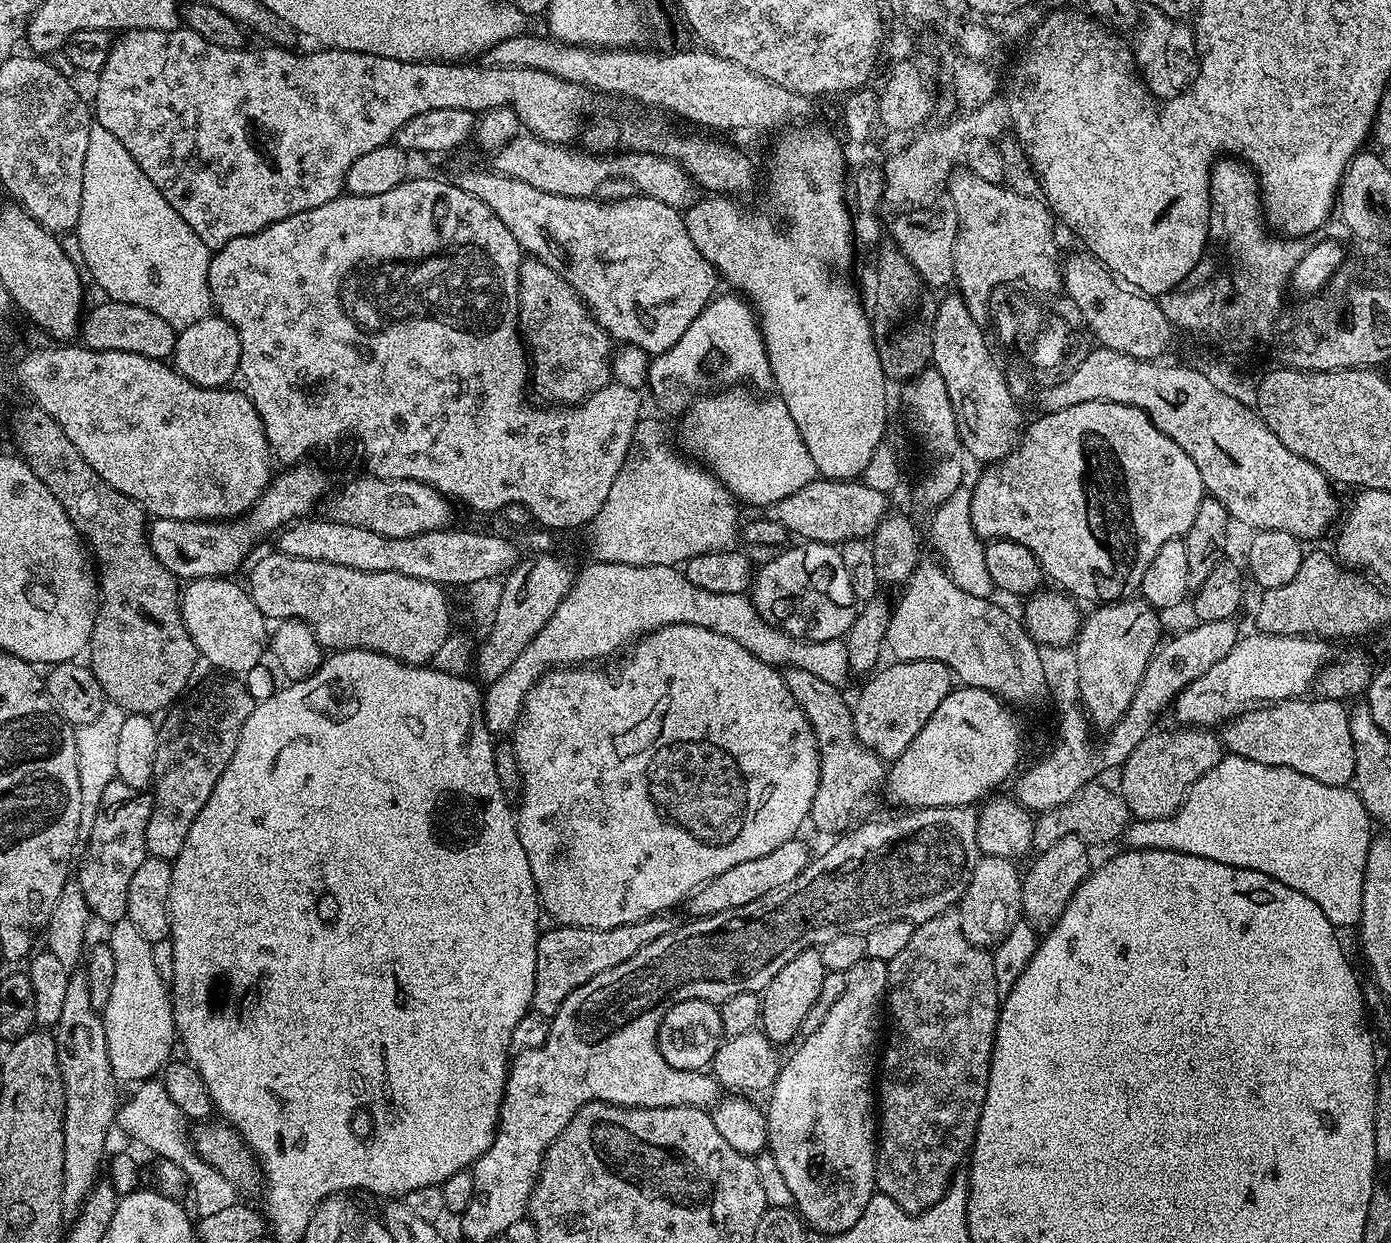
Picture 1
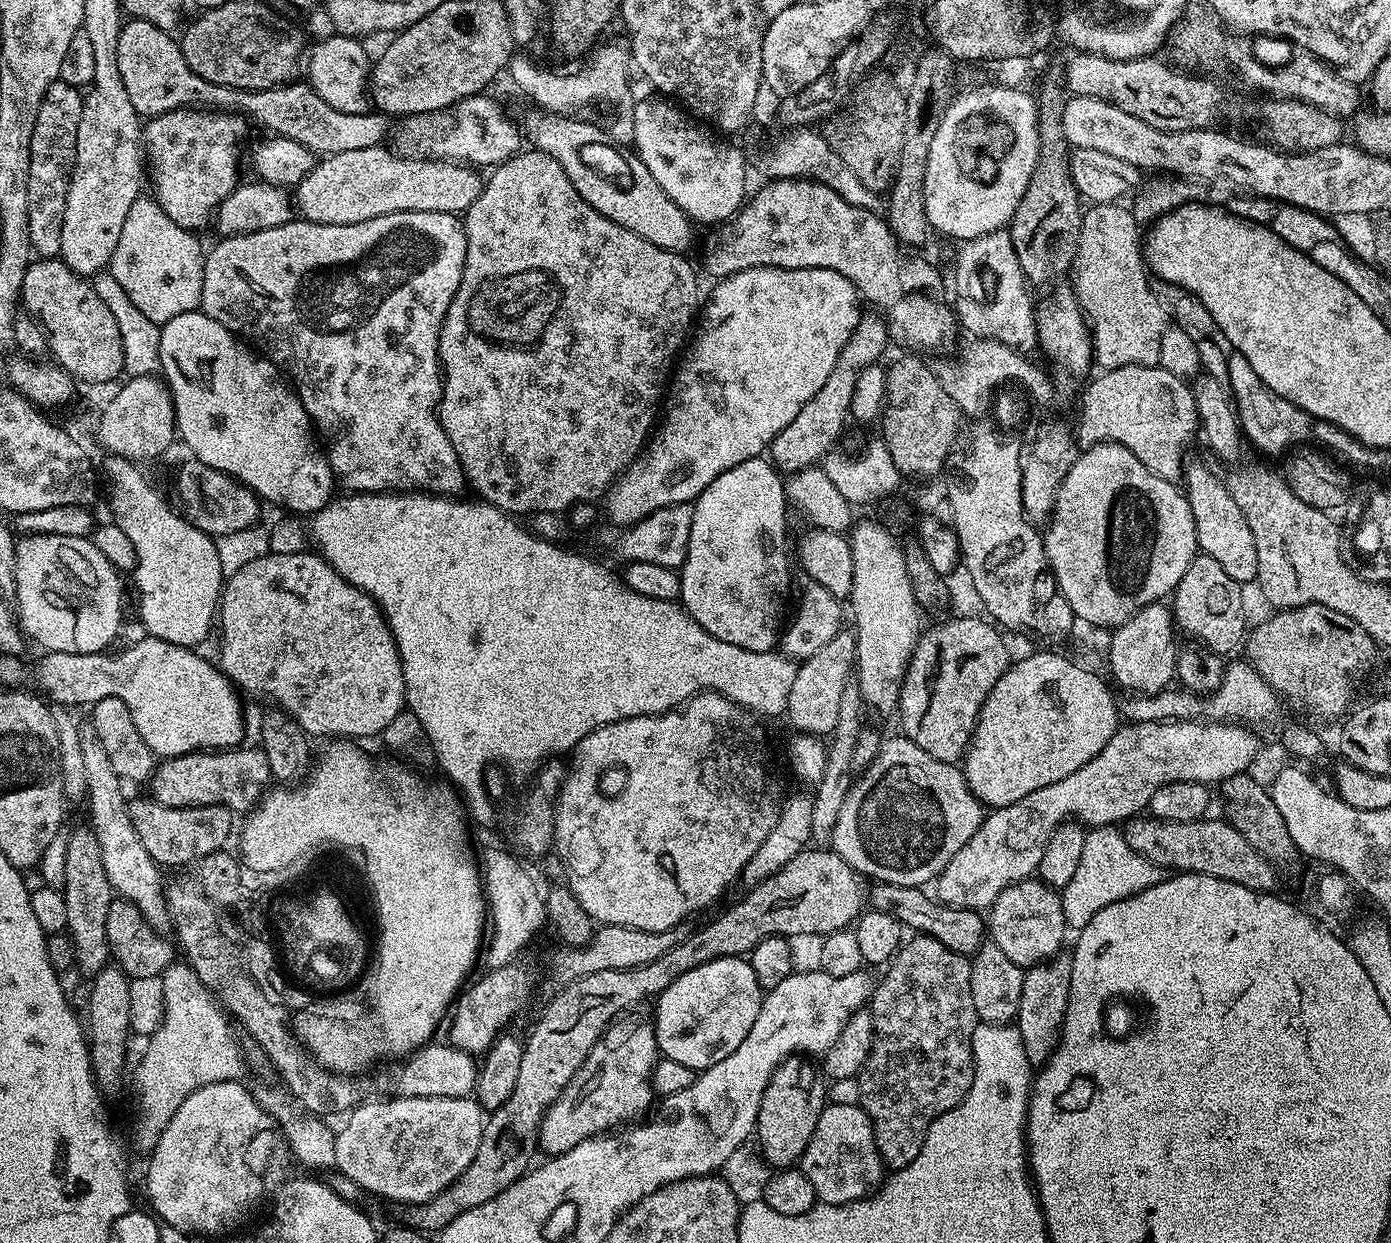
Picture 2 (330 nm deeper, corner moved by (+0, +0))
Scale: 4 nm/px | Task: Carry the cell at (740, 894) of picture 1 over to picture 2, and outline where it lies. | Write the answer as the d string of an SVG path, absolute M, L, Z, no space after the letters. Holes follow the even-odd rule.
M876 882L867 889L866 900L871 911L889 912L894 918L898 918L898 922L903 924L905 929L916 934L932 936L942 942L942 946L972 958L986 940L985 917L975 908L954 908L950 904L940 903L929 893L928 897L924 892L927 891L923 887L911 888Z

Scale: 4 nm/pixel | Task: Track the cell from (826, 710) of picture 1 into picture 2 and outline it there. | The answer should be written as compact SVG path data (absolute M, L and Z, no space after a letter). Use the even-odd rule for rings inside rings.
M897 734L893 740L885 739L881 743L869 768L853 779L852 789L842 802L842 810L838 810L838 822L834 822L830 848L861 877L873 876L871 879L881 884L911 888L928 886L944 871L950 858L974 838L985 815L985 805L970 790L963 771L956 764L934 759L907 736Z

